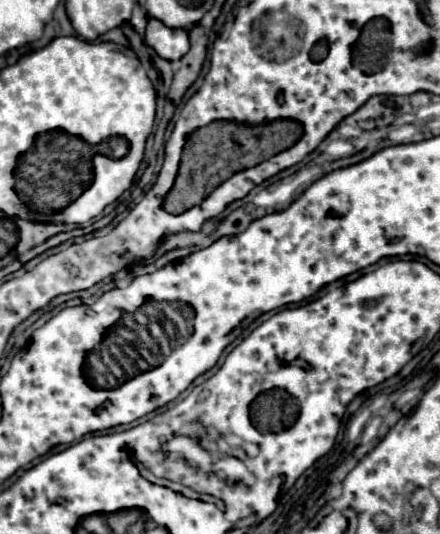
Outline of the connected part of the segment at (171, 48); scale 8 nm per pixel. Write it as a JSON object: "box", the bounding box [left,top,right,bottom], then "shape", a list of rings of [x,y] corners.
{"box":[145,18,189,60],"shape":[[[149,18],[145,42],[165,60],[181,60],[189,52],[187,32],[183,28],[169,30],[163,22],[157,22],[157,18]]]}

